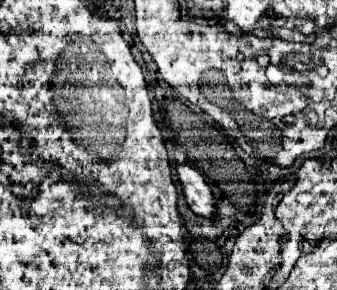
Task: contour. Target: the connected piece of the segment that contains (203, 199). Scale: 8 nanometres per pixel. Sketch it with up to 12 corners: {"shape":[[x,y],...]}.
{"shape":[[187,162],[177,164],[189,208],[213,218],[215,202],[205,178]]}

